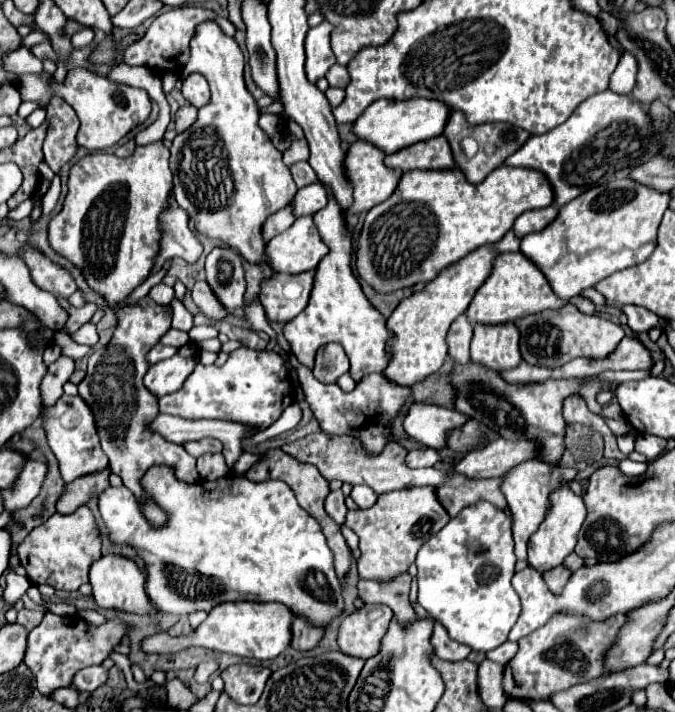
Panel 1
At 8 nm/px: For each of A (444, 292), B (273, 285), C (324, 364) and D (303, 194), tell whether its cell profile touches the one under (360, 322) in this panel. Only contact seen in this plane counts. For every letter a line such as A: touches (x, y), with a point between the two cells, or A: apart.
A: touches (387, 343)
B: touches (307, 301)
C: touches (343, 350)
D: touches (327, 200)

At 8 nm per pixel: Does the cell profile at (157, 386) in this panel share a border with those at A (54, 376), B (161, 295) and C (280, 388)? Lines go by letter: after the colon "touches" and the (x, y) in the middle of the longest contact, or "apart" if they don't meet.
A: apart
B: apart
C: touches (182, 384)

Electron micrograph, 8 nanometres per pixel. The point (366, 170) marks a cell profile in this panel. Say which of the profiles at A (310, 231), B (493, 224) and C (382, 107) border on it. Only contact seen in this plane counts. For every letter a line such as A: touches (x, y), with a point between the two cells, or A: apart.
A: apart
B: touches (388, 196)
C: touches (372, 146)

